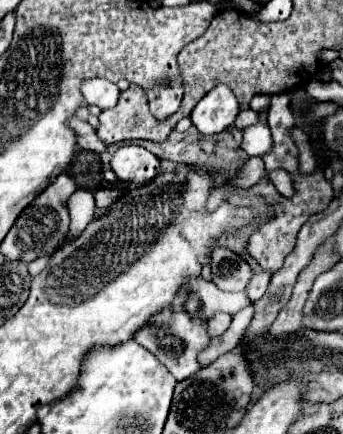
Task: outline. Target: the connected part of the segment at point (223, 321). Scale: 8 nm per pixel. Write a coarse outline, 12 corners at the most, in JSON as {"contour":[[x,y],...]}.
{"contour":[[216,313],[208,321],[210,337],[222,335],[230,327],[228,313]]}

